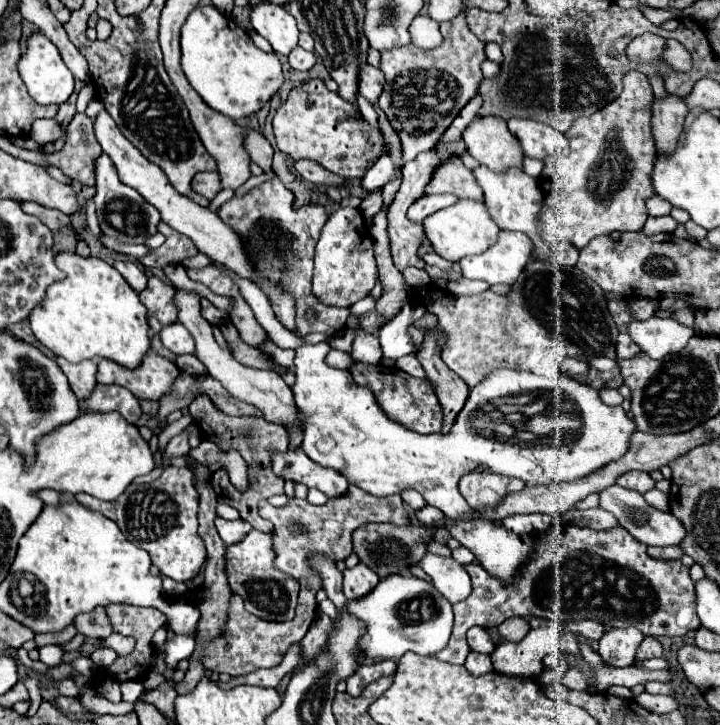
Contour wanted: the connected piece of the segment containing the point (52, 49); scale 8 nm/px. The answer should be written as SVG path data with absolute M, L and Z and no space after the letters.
M41 33L31 35L27 43L29 43L27 53L21 55L21 61L19 61L19 73L21 73L21 79L27 85L29 95L41 105L61 105L61 103L65 103L73 93L75 79L73 79L71 71L67 71L63 59L59 55L59 49Z

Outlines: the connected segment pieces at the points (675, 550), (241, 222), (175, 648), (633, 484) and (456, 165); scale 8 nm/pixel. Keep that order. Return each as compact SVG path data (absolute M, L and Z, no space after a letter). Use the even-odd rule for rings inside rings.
M677 545L677 547L667 547L667 549L657 549L657 547L651 547L649 551L647 551L651 557L655 557L655 559L681 559L683 557L683 549Z
M267 181L253 191L249 191L245 197L229 199L219 207L221 221L229 225L243 241L245 253L251 259L253 269L257 275L271 285L285 287L295 297L295 331L297 335L307 335L311 331L323 333L327 337L335 337L345 329L345 321L349 317L349 307L333 307L325 305L315 299L311 291L311 277L313 277L313 249L319 241L321 227L327 221L327 209L319 203L307 203L299 209L295 209L295 195L279 181ZM307 307L315 307L319 313L319 319L315 323L303 321L303 311Z
M175 635L173 641L167 641L163 651L165 651L165 661L167 661L169 669L175 669L175 665L181 659L189 659L193 649L195 649L193 637L187 637L187 635Z
M627 471L617 479L617 485L627 487L627 489L635 489L639 493L645 493L649 489L655 487L655 481L649 477L649 473L643 471Z
M449 155L433 171L433 177L425 187L425 193L453 193L457 197L479 199L479 201L483 199L483 193L479 191L475 177L457 155Z

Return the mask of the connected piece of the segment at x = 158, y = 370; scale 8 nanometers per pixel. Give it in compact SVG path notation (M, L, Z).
M147 353L139 367L127 369L115 361L101 359L97 365L97 381L105 385L121 385L131 389L137 399L159 399L171 389L171 383L179 375L173 361Z

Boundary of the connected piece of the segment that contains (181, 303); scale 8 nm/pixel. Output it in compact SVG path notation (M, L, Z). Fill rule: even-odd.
M175 289L173 303L179 309L179 323L195 339L195 355L197 355L197 359L205 365L205 369L209 371L209 375L213 379L217 379L233 397L255 405L263 413L263 419L267 419L271 423L277 423L277 425L283 425L289 431L293 431L297 427L303 427L303 419L305 419L303 411L297 407L295 395L293 395L291 387L281 379L281 375L277 375L275 371L261 371L261 369L241 365L239 361L235 361L231 351L221 349L215 343L213 325L201 317L201 297L199 297L199 293L187 291L187 289Z

